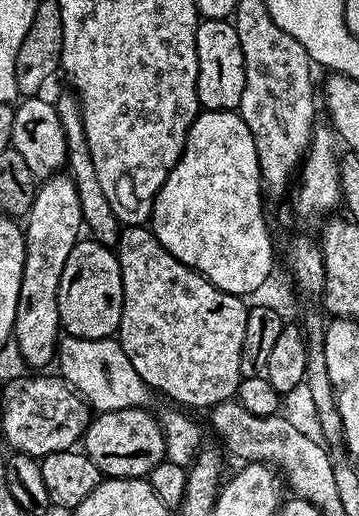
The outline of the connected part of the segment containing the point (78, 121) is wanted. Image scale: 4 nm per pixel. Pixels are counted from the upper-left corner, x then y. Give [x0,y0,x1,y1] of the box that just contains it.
[54,91,121,248]

